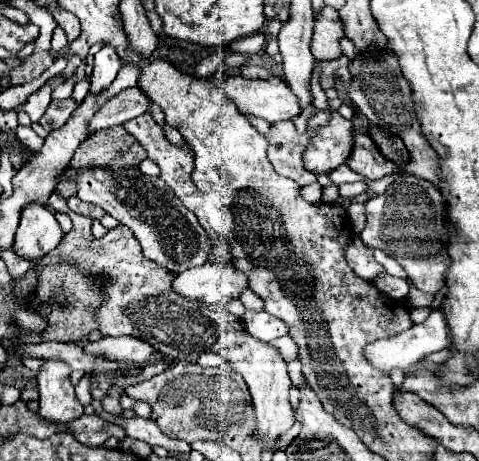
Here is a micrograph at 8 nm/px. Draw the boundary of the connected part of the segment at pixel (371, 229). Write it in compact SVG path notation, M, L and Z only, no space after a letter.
M399 175L383 195L375 195L365 203L365 215L367 225L359 233L361 241L369 247L379 247L387 255L391 255L395 261L401 263L413 285L425 293L435 295L445 287L445 271L451 265L451 257L447 251L449 245L449 221L447 221L447 203L441 195L441 191L427 179L421 179L417 175Z

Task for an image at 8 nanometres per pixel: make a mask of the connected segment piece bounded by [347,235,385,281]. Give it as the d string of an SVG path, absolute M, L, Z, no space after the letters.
M359 235L355 237L355 241L351 241L351 245L347 247L347 261L351 265L351 269L355 269L355 273L359 277L363 277L365 281L375 281L377 275L383 275L385 269L383 265L379 265L371 253L369 247L365 247L359 241Z

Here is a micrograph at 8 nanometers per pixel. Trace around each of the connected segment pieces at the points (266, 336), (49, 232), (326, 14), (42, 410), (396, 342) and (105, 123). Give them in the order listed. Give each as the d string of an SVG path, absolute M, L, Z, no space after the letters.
M245 309L243 317L243 327L257 339L261 341L273 341L277 337L283 337L287 335L287 325L283 325L281 319L265 313L265 311L251 311L251 309Z
M27 203L21 209L13 249L21 257L27 257L35 263L37 257L55 249L61 237L63 237L63 231L55 215L49 213L47 207L41 203Z
M323 7L315 15L311 53L315 59L337 59L341 55L339 39L343 35L343 25L339 13L333 7Z
M45 361L45 367L39 371L39 409L37 417L43 417L51 423L71 423L81 417L83 405L79 405L73 385L69 381L71 369L63 361Z
M437 309L423 323L413 325L411 329L407 329L407 331L395 335L395 337L389 337L389 339L383 339L383 341L375 341L375 343L367 345L365 357L367 357L367 361L371 361L373 367L377 367L381 371L391 371L393 367L407 369L407 367L423 361L423 357L427 357L427 355L431 355L435 351L445 349L447 345L451 345L449 325L447 325L447 319L443 317L443 311Z
M129 87L117 97L113 97L93 119L91 119L91 131L107 129L113 125L123 125L129 119L135 119L143 113L147 113L149 101L147 95L139 87Z

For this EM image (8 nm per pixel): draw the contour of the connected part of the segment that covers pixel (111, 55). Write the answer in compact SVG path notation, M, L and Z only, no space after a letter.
M103 43L103 49L95 55L95 67L91 75L91 93L97 93L99 89L107 87L117 71L119 71L119 55L115 53L115 47L111 43Z

